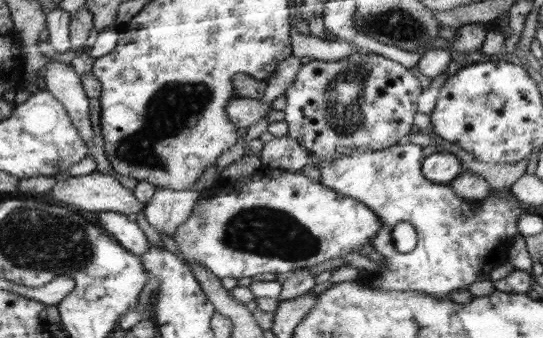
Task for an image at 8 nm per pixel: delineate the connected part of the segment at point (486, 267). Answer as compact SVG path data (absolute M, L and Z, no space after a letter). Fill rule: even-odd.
M401 142L398 145L390 146L380 151L360 151L359 149L356 149L350 153L347 153L347 155L339 157L338 159L319 159L319 157L311 155L312 163L316 164L321 171L321 177L319 179L320 183L326 185L326 187L335 189L342 195L352 196L354 199L360 200L362 203L367 204L367 206L372 208L372 211L375 212L377 216L379 216L381 222L383 223L383 227L381 227L379 233L375 235L375 241L372 243L372 245L374 247L374 251L380 252L386 258L386 262L379 264L385 265L386 268L384 268L384 270L372 271L370 273L362 271L357 282L364 283L364 287L380 289L380 291L416 291L416 293L424 293L424 295L430 295L434 297L434 299L440 299L440 297L448 297L448 295L450 295L454 289L468 290L472 284L472 281L492 279L492 271L495 270L500 264L503 264L504 261L506 261L506 257L508 257L508 245L512 243L512 237L514 237L514 235L518 235L519 233L516 221L520 213L524 212L524 210L521 209L520 206L516 204L516 202L514 202L516 201L514 195L510 196L511 202L506 202L506 200L499 200L498 198L492 198L492 195L493 193L497 193L498 195L503 195L505 193L512 194L510 190L492 189L492 192L486 199L468 201L462 196L456 195L454 188L450 187L449 184L440 184L428 179L423 174L422 170L424 158L426 158L426 156L422 152L422 147L407 142ZM404 221L410 223L410 225L412 225L412 227L414 227L414 229L416 229L418 232L417 246L410 253L400 253L400 251L398 251L396 246L393 244L391 236L394 226Z

